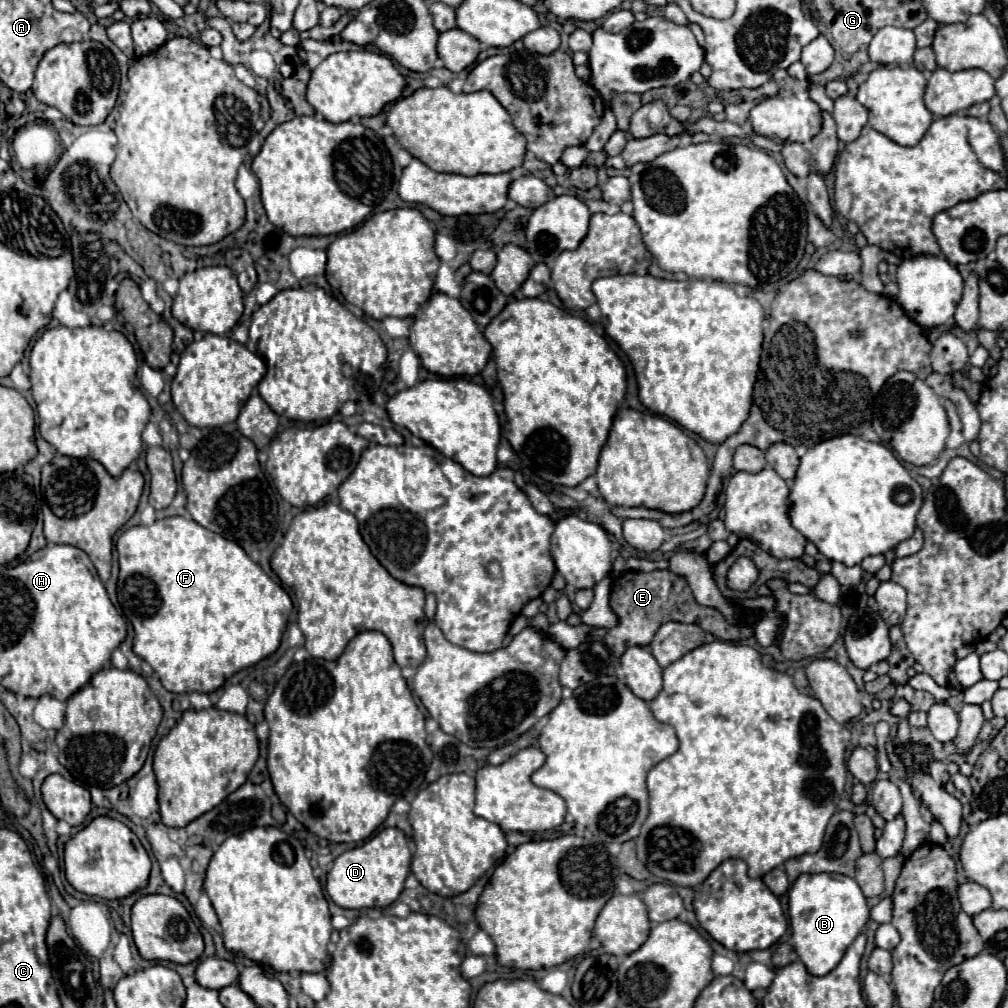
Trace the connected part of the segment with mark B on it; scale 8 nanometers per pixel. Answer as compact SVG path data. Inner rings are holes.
M802 874L790 888L788 914L790 914L794 948L798 952L800 962L804 962L804 966L808 968L808 972L812 976L826 976L830 970L834 970L838 966L846 948L854 942L854 938L866 926L866 922L870 918L870 908L864 902L864 894L854 878L841 874Z

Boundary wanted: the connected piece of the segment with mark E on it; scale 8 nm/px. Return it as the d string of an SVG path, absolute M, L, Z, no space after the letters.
M654 570L654 572L624 572L614 580L612 592L610 592L610 608L618 616L618 626L610 628L604 642L610 648L610 652L620 658L626 648L630 646L646 646L652 642L656 630L668 622L668 620L678 620L678 622L696 622L702 626L706 632L714 634L720 640L728 642L738 642L742 638L752 636L752 626L742 626L742 624L728 624L724 616L714 610L714 608L704 608L694 602L692 592L686 580L682 576L672 574L670 570Z

